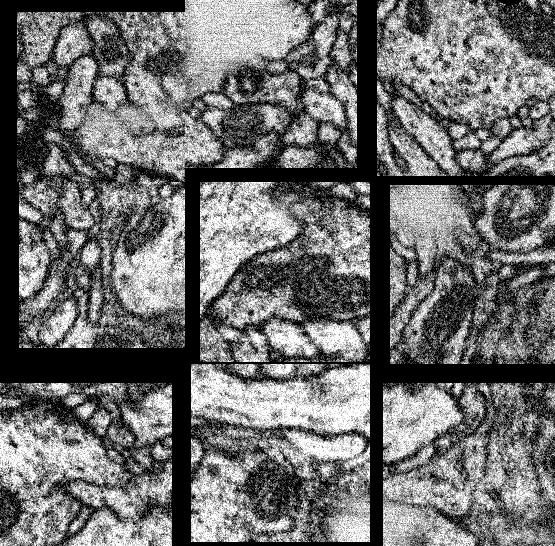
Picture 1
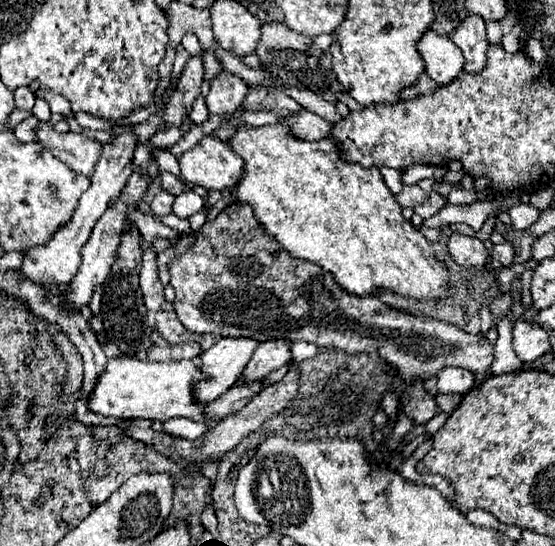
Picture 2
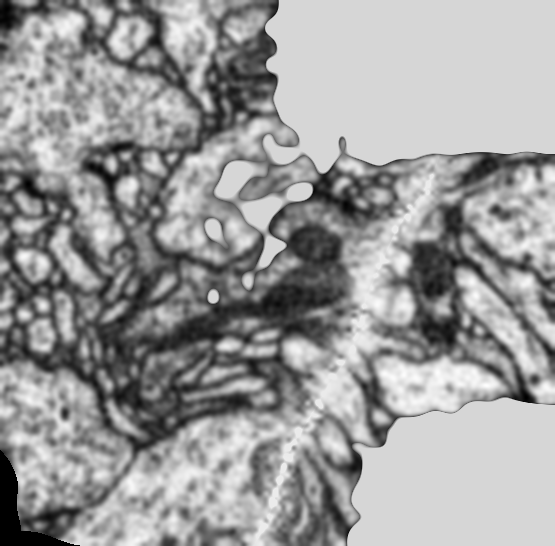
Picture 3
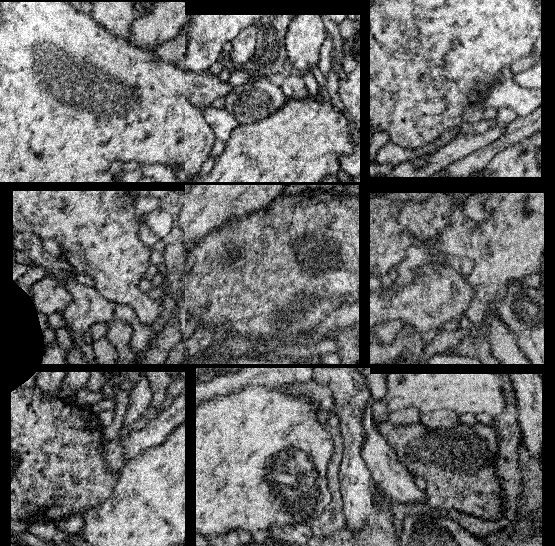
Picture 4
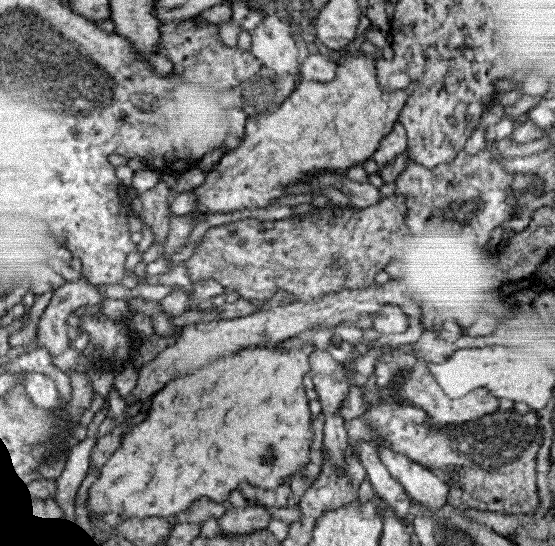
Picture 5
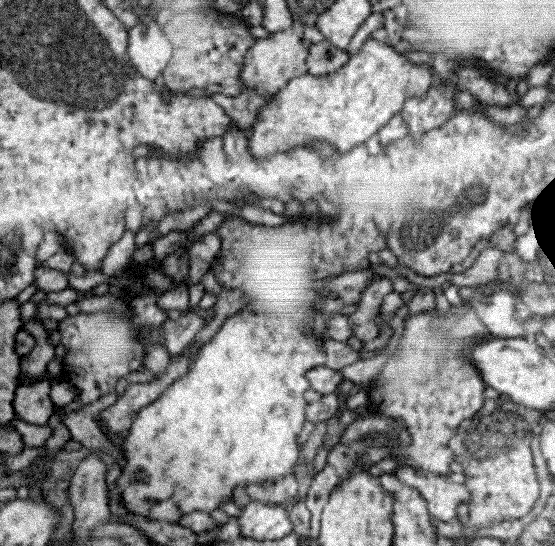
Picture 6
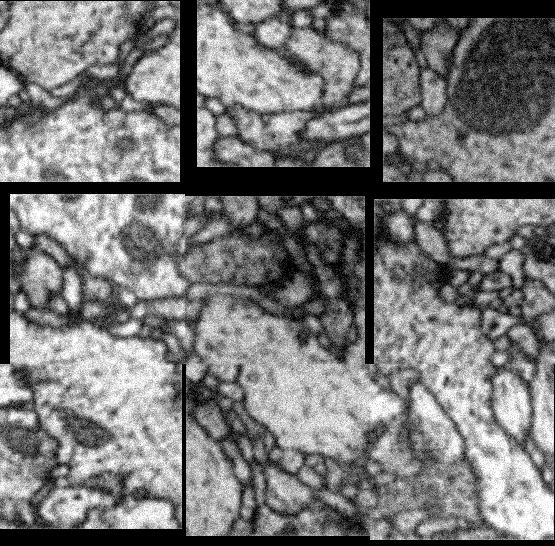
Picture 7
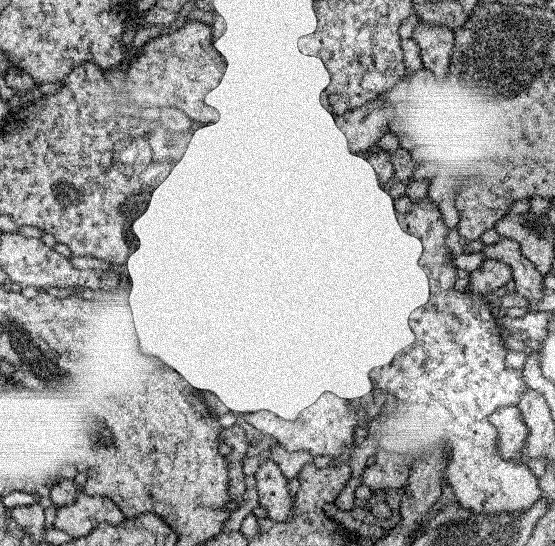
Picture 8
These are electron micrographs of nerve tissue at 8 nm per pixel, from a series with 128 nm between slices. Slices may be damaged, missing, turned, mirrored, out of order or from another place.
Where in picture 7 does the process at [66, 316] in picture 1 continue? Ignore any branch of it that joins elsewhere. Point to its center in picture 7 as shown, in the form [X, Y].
[512, 405]

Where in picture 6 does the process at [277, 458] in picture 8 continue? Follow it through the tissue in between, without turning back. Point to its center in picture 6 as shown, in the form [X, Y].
[283, 493]

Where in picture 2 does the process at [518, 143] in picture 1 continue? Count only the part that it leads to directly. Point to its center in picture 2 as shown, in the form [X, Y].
[26, 131]

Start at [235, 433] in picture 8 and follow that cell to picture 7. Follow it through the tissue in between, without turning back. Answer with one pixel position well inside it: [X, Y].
[210, 415]

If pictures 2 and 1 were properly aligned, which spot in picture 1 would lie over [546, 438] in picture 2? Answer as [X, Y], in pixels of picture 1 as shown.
[6, 460]

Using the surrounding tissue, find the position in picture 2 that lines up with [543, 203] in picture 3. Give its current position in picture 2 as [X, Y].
[11, 178]

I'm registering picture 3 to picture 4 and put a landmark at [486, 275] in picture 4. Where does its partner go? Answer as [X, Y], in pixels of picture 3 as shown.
[498, 280]

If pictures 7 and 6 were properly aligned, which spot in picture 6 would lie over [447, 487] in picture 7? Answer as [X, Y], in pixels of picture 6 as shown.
[109, 489]

